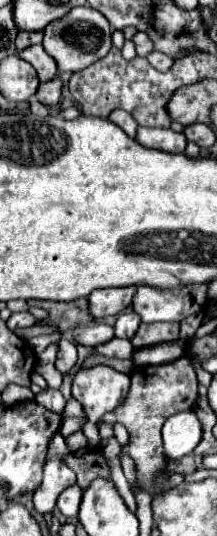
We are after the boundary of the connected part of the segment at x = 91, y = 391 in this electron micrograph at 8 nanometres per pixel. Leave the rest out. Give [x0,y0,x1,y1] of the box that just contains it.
[73,365,129,449]

